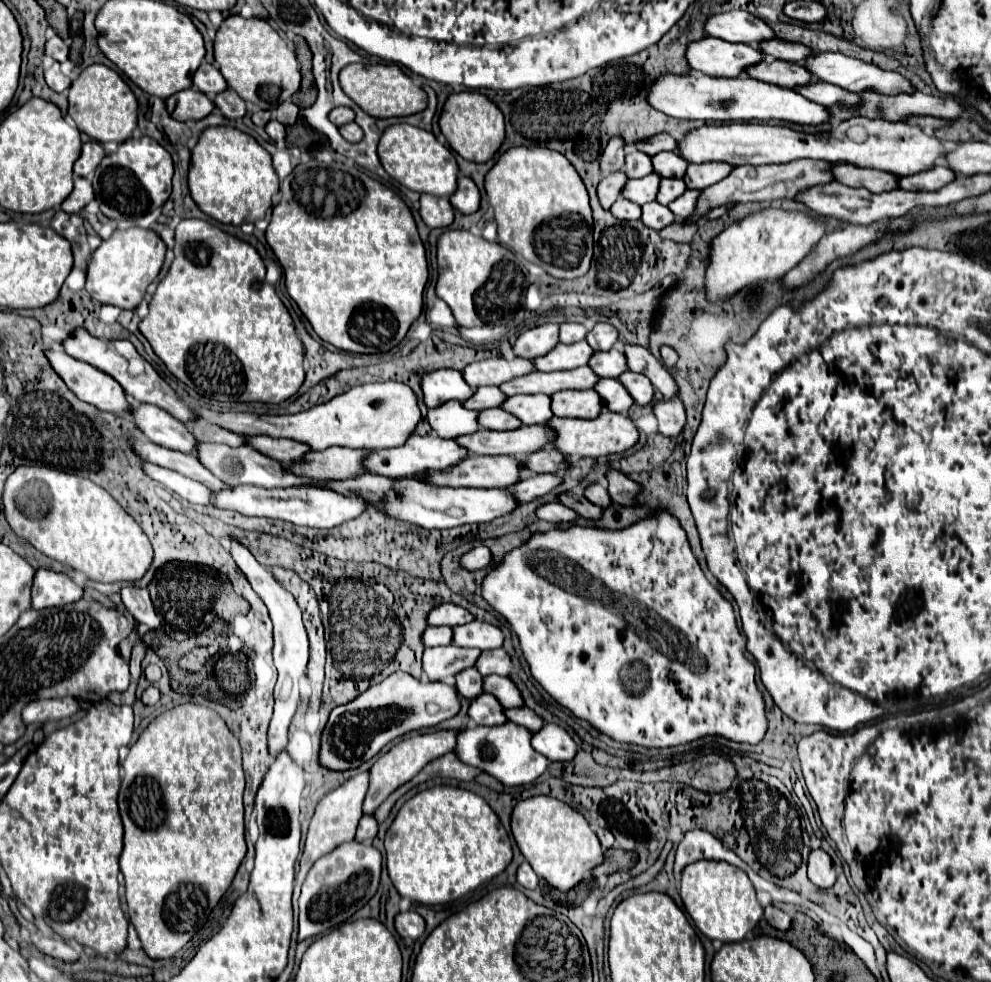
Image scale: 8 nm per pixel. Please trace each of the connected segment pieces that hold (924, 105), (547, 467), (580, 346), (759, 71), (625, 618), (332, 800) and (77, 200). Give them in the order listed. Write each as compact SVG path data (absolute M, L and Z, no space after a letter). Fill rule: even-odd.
M864 89L860 95L860 103L854 107L846 107L842 109L842 105L832 105L828 107L830 119L834 123L842 123L848 121L850 117L866 117L866 119L884 119L890 123L898 123L898 121L908 121L910 117L936 117L936 119L954 119L960 117L962 113L962 105L952 99L952 97L932 97L926 93L896 93L896 95L884 95L884 93L874 93L872 89Z
M538 449L534 453L530 453L524 461L522 467L534 473L556 473L560 469L564 469L568 463L564 461L562 453L556 453L554 449Z
M578 341L576 345L564 345L558 343L552 351L548 351L542 357L532 359L532 365L536 371L564 371L564 369L576 369L588 363L592 355L592 347L586 341Z
M764 59L756 65L746 67L744 73L758 81L766 81L772 85L782 85L782 87L806 85L812 79L812 75L800 63L788 63L788 61L778 61L778 59L774 61Z
M656 509L650 513L648 519L632 523L628 529L598 529L598 527L578 527L578 525L572 525L568 529L556 527L544 533L544 539L532 541L530 545L532 547L522 545L508 551L502 563L492 567L492 571L482 579L482 597L492 609L496 609L510 623L512 631L518 635L520 649L530 667L532 677L550 693L554 701L570 709L578 719L588 721L596 731L624 745L638 745L644 749L664 749L664 747L678 747L684 743L692 743L708 735L724 737L734 743L748 743L748 745L762 743L768 731L768 719L764 713L762 691L756 685L756 664L744 655L745 639L738 631L732 604L704 577L700 563L696 561L690 549L686 531L672 513L668 513L666 509ZM654 611L660 615L662 621L654 621Z
M360 773L360 775L352 777L352 779L348 779L344 785L340 785L332 793L328 793L318 803L318 807L316 807L316 811L312 815L312 821L310 821L306 847L304 847L304 853L302 853L302 859L300 859L300 869L296 873L296 887L294 887L296 895L298 895L298 887L302 885L306 873L310 871L310 867L314 865L316 859L320 859L322 855L334 851L338 845L348 843L348 841L354 839L356 825L358 825L358 821L362 817L362 801L364 801L366 789L368 789L368 773Z
M74 177L74 189L72 193L66 197L66 201L62 203L62 211L68 213L78 213L82 207L86 207L90 201L94 199L94 191L92 191L92 183L84 177Z

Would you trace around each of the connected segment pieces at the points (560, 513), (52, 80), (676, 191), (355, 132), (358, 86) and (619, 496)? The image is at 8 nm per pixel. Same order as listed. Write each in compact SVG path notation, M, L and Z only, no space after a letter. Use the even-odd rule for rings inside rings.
M558 501L544 503L544 505L540 505L534 513L536 513L538 519L550 521L550 523L570 523L570 521L574 521L574 519L578 517L572 509L564 507L564 505L558 503Z
M54 63L50 69L44 71L44 79L46 79L48 87L50 87L52 91L56 91L56 93L62 93L62 91L66 91L66 89L70 87L70 79L62 75L58 63Z
M662 179L660 181L660 187L658 187L656 201L660 205L668 205L676 197L680 197L684 191L686 191L686 185L684 185L682 179Z
M346 123L346 125L342 125L340 127L340 135L346 139L346 141L350 141L350 143L356 143L356 141L360 141L362 139L362 129L356 125L356 123Z
M354 63L354 65L348 65L340 71L340 87L362 111L366 111L372 117L412 115L412 113L420 113L422 109L426 109L426 103L428 103L428 95L424 93L424 89L420 89L394 63L388 63L388 65Z
M608 469L606 479L608 479L608 493L612 497L612 503L632 505L632 499L640 491L640 485L630 481L624 473L620 473L616 469Z

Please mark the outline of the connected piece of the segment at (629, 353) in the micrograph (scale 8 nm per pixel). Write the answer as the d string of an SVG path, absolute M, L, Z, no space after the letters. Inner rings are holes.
M624 345L624 355L626 355L626 363L628 369L634 373L644 373L650 383L664 395L664 397L672 397L678 395L678 387L672 379L672 375L668 373L668 369L646 349L640 345Z

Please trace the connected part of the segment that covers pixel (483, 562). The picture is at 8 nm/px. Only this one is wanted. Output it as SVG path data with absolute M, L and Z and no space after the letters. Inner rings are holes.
M478 545L474 549L470 549L468 553L464 553L460 557L460 565L468 571L476 571L476 569L482 569L490 563L490 549L486 549L484 545Z

